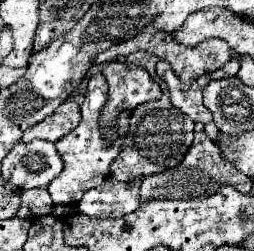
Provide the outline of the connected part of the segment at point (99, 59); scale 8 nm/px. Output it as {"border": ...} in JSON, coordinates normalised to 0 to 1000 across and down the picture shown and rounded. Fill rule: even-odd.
{"border":[[[579,100],[579,108],[571,108],[547,139],[531,139],[524,155],[484,163],[476,179],[453,179],[453,187],[437,187],[437,195],[406,203],[398,219],[382,219],[366,251],[374,251],[374,259],[406,259],[406,251],[421,251],[421,243],[445,243],[445,235],[453,235],[453,227],[469,227],[469,219],[500,227],[508,211],[531,211],[531,203],[587,203],[587,211],[618,219],[626,235],[642,235],[642,243],[673,251],[673,267],[681,267],[689,299],[713,315],[713,347],[720,347],[720,363],[728,363],[728,355],[744,355],[744,347],[752,347],[752,331],[760,331],[776,307],[791,307],[791,299],[807,299],[807,291],[839,291],[839,283],[854,283],[854,275],[870,275],[870,267],[909,235],[909,219],[917,219],[917,211],[909,211],[909,195],[902,195],[902,179],[894,179],[878,155],[823,155],[823,163],[799,163],[791,179],[776,179],[776,187],[744,195],[744,187],[720,187],[720,179],[689,171],[689,163],[681,163],[681,147],[673,147],[665,131],[650,131],[650,124],[610,124],[610,108],[602,108],[602,100]]]}

